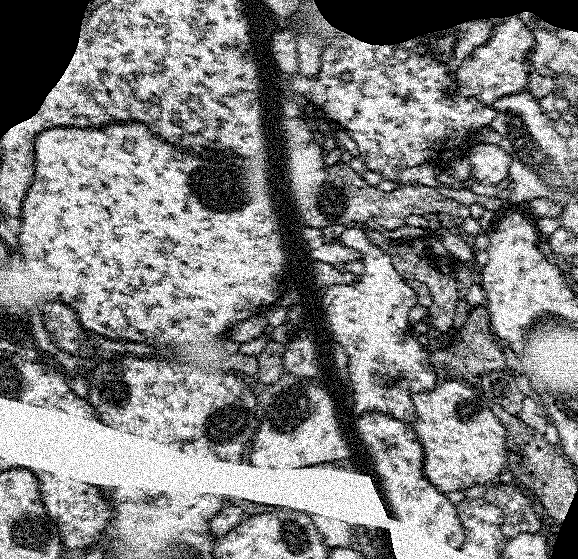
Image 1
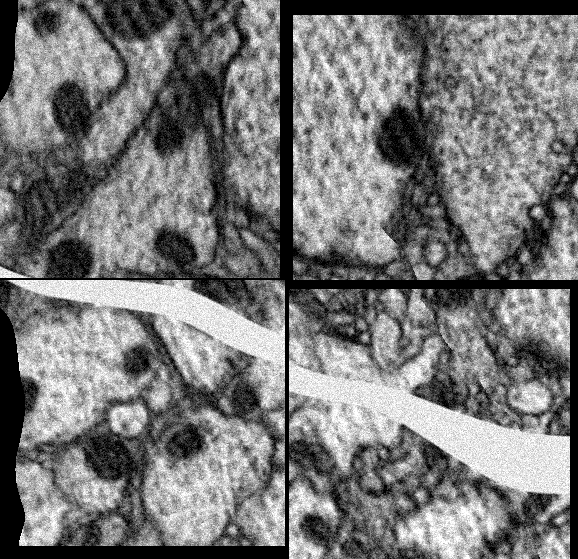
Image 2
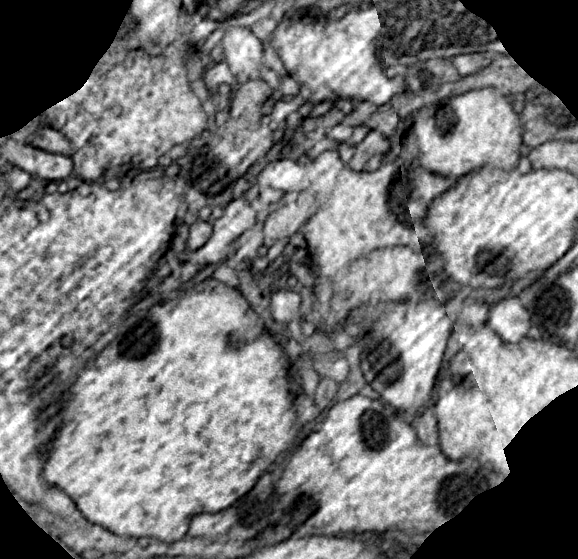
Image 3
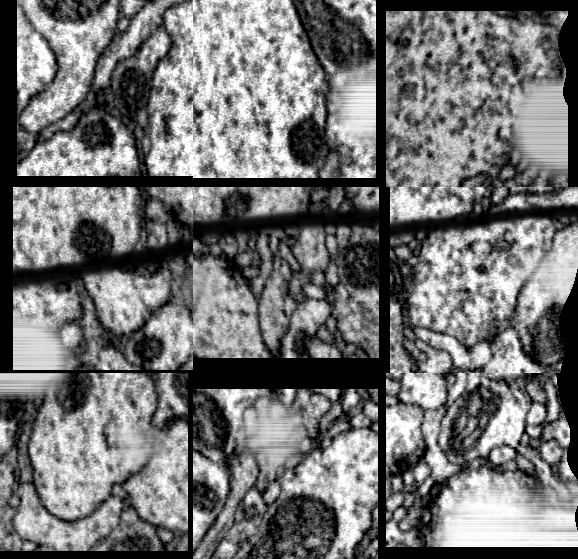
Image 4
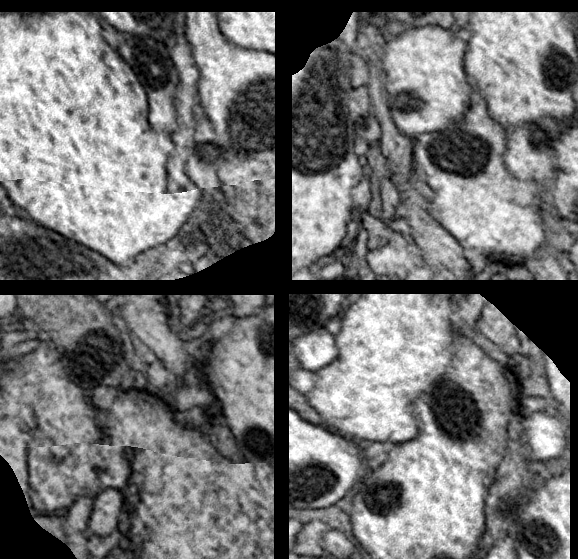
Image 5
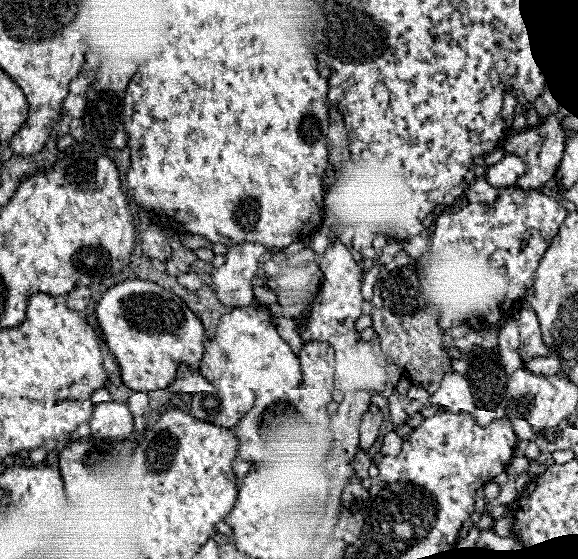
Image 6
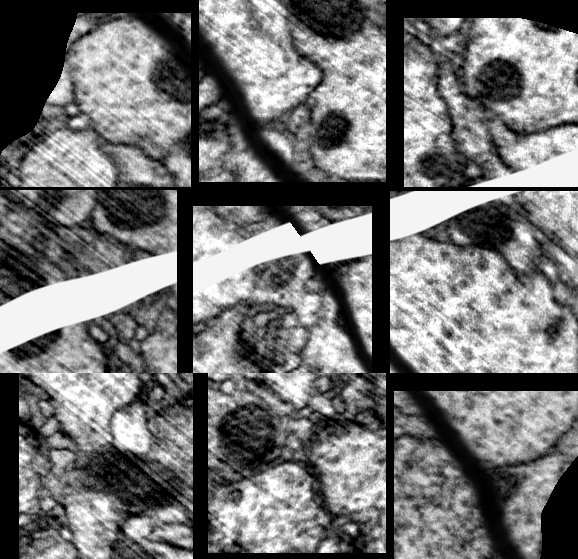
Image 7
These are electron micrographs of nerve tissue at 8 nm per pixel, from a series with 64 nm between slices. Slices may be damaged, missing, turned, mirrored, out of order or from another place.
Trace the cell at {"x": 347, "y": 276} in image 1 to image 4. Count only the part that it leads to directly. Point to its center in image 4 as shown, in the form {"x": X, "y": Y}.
{"x": 276, "y": 306}

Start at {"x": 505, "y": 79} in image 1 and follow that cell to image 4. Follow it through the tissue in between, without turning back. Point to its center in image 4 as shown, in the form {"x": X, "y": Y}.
{"x": 511, "y": 372}

